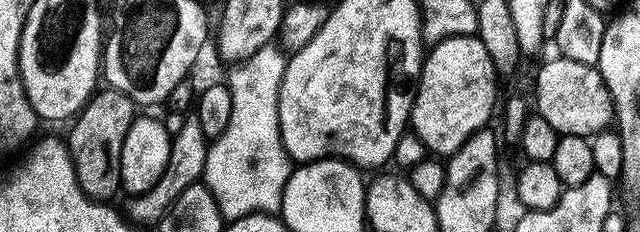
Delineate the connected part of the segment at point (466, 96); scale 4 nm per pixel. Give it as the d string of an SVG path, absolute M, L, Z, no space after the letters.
M478 36L448 37L446 41L438 42L432 49L435 50L432 53L430 50L426 54L423 71L419 75L414 92L415 101L411 104L409 125L427 151L435 155L450 155L458 152L474 133L488 124L491 108L495 105L495 93L491 90L491 77L493 78L495 72L489 53L479 42Z

